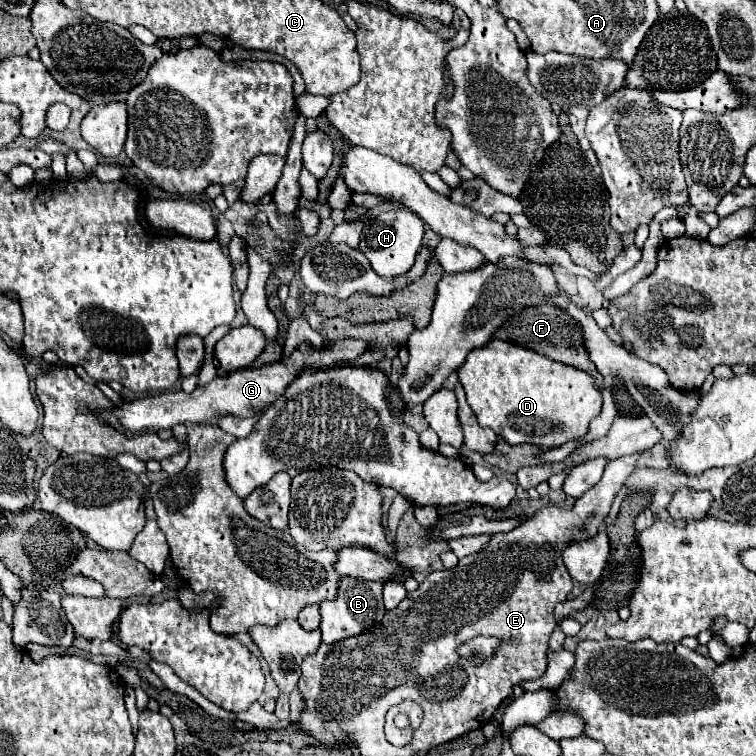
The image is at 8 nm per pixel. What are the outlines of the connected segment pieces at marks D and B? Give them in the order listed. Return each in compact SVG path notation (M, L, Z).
M492 339L484 347L474 349L466 359L466 365L458 369L458 377L478 423L482 427L490 427L508 443L532 443L542 451L550 451L568 441L580 441L588 433L588 423L602 411L602 391L598 389L594 377L588 377L588 373L572 365L564 365L560 361L556 363L546 355L502 339Z
M342 577L340 589L338 589L338 599L336 601L324 601L320 603L322 611L322 641L324 643L334 643L334 641L344 641L346 637L356 637L366 633L366 629L374 627L378 621L384 617L384 605L382 605L382 583L380 581L362 581L354 577Z

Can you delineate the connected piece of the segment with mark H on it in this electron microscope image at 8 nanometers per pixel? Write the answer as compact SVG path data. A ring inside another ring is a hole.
M390 209L374 219L364 221L358 249L368 257L374 273L378 273L380 277L396 277L408 273L414 265L418 249L422 247L422 235L424 223L414 213L410 213L408 209Z

